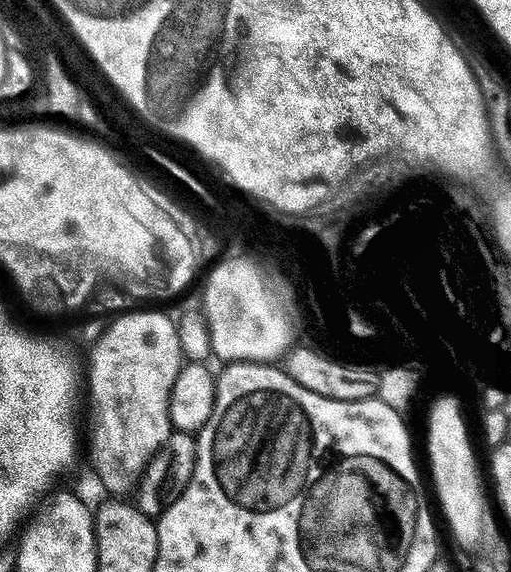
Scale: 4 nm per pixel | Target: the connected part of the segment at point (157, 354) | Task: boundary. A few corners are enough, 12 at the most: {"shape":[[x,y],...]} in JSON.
{"shape":[[146,309],[94,359],[101,486],[131,492],[171,442],[177,322]]}

